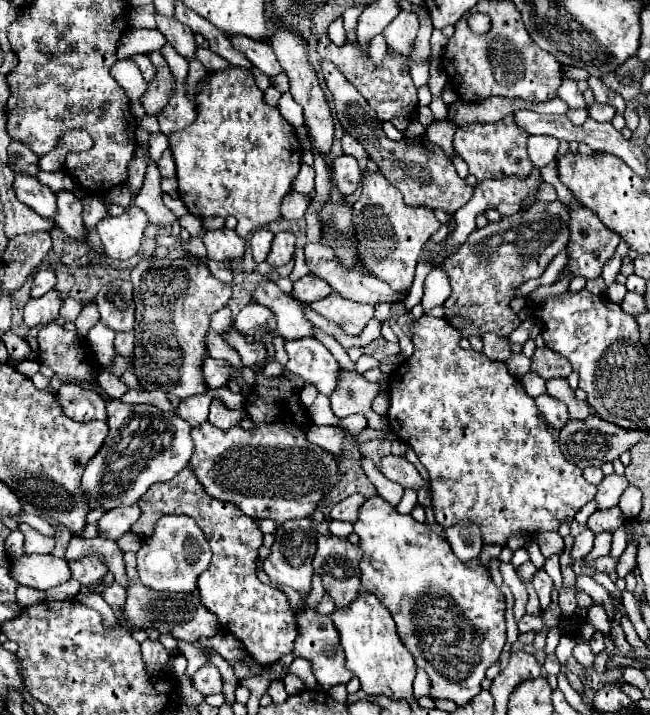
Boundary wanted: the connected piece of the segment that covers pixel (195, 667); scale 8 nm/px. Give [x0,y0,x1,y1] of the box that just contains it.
[178,641,208,677]

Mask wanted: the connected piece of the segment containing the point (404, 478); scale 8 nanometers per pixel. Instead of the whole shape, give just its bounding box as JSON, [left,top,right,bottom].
[380,456,428,488]

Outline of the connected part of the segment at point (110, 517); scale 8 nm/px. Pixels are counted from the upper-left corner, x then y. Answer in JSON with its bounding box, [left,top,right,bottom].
[98,504,142,540]

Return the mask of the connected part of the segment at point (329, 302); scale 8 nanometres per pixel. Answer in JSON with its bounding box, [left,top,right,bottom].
[312,292,374,336]

